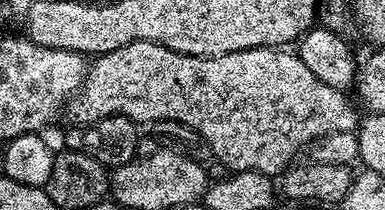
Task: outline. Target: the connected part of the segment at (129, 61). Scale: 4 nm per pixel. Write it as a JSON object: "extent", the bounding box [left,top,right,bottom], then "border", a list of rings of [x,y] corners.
{"extent":[70,42,358,176],"border":[[[131,42],[122,48],[114,48],[114,52],[106,52],[99,55],[89,65],[88,75],[84,77],[84,83],[80,85],[80,91],[72,95],[70,103],[70,111],[72,110],[71,121],[76,124],[87,124],[97,122],[111,114],[125,114],[126,117],[132,119],[137,124],[147,124],[157,122],[158,120],[170,120],[178,124],[186,124],[190,128],[194,128],[206,140],[211,157],[217,158],[224,166],[229,166],[229,171],[253,170],[254,172],[262,172],[269,176],[279,176],[297,161],[296,153],[305,146],[311,147],[318,138],[325,138],[328,134],[334,132],[342,132],[343,130],[355,131],[358,126],[358,113],[352,107],[352,102],[347,97],[345,91],[335,90],[330,84],[324,84],[322,80],[318,80],[318,76],[314,76],[314,72],[310,72],[310,68],[306,68],[306,64],[302,64],[299,53],[292,54],[288,48],[277,48],[275,46],[259,46],[258,48],[250,48],[249,50],[239,50],[238,52],[226,52],[225,54],[215,54],[214,56],[194,56],[193,54],[179,54],[170,48],[166,48],[157,42]]]}

